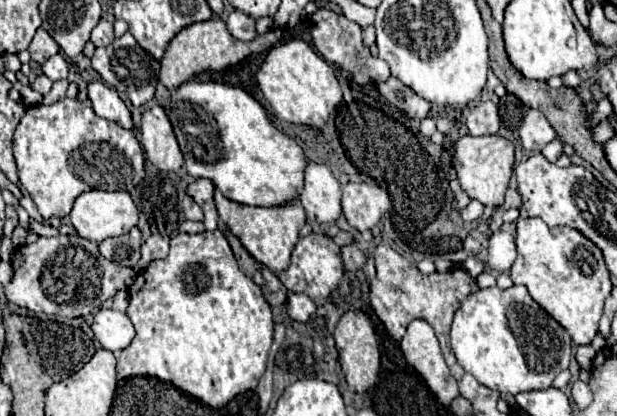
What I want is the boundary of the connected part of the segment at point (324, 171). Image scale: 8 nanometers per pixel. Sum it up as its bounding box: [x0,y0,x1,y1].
[298,162,340,222]

